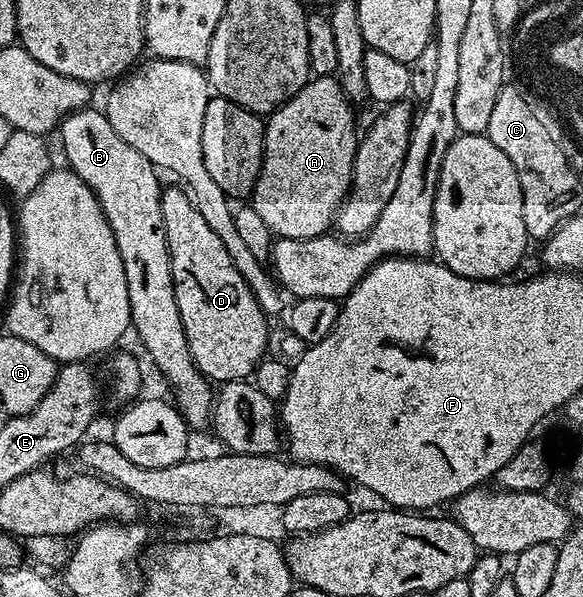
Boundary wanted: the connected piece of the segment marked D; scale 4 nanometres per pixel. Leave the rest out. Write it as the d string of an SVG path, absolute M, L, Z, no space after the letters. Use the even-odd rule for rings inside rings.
M182 186L163 187L161 217L165 217L177 313L181 313L185 341L195 368L215 385L234 379L250 380L255 366L268 354L268 315L259 308L257 298L233 265L221 238L209 229L201 213L197 213Z

